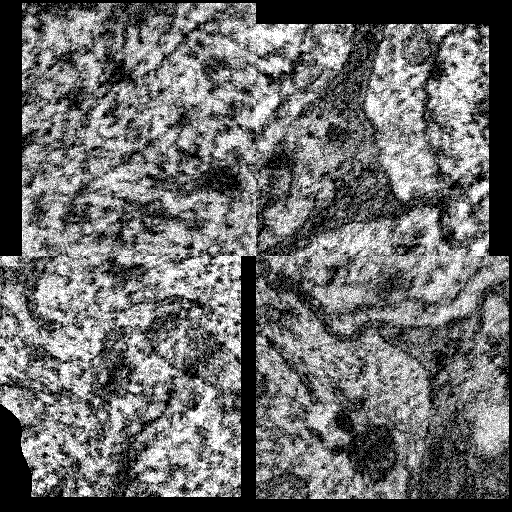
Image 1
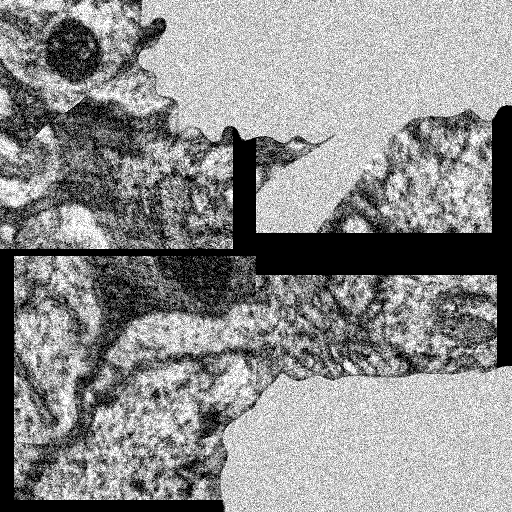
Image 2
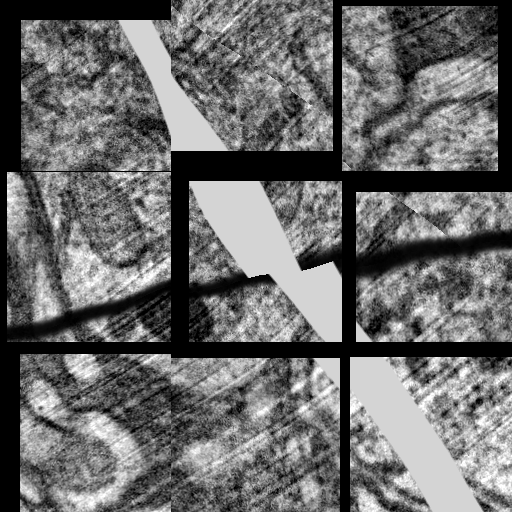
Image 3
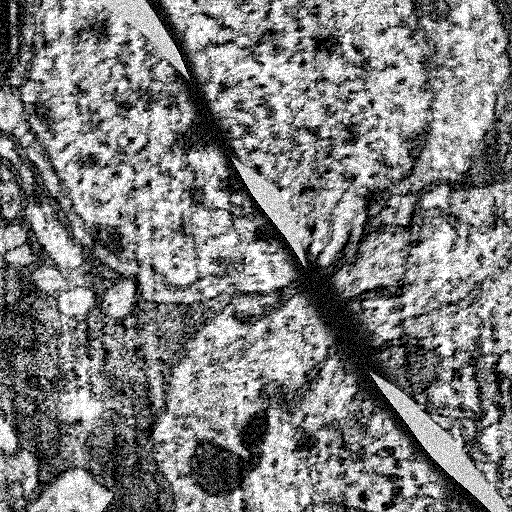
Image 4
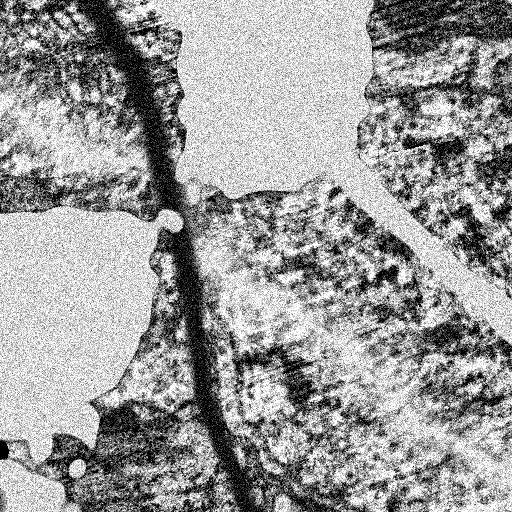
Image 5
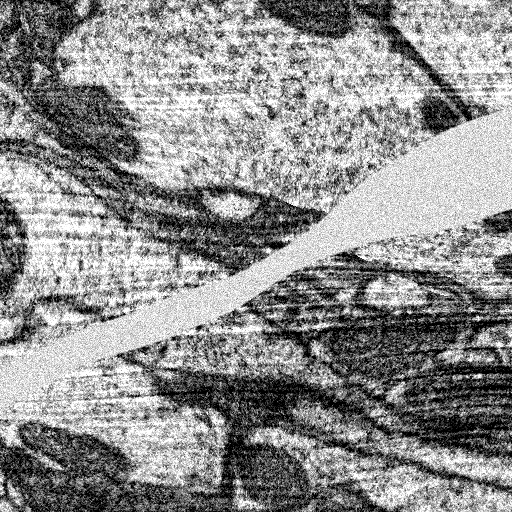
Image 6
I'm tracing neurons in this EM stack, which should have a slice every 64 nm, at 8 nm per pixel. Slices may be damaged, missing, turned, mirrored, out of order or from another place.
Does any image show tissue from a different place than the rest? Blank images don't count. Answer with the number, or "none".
6

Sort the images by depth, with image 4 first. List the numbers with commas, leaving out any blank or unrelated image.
4, 1, 3, 5, 2

